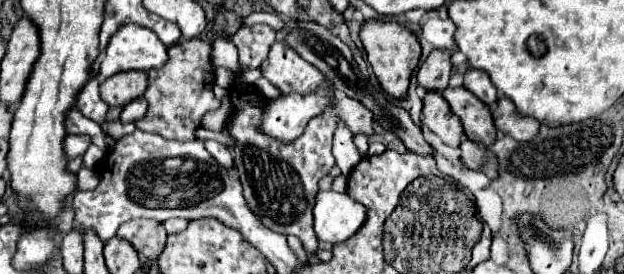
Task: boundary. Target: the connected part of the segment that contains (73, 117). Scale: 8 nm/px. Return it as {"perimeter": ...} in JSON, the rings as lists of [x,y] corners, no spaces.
{"perimeter":[[[72,108],[66,116],[66,130],[68,134],[88,134],[92,140],[100,140],[102,130],[96,122],[88,120],[86,116],[82,116],[82,112],[78,112],[78,108]]]}

